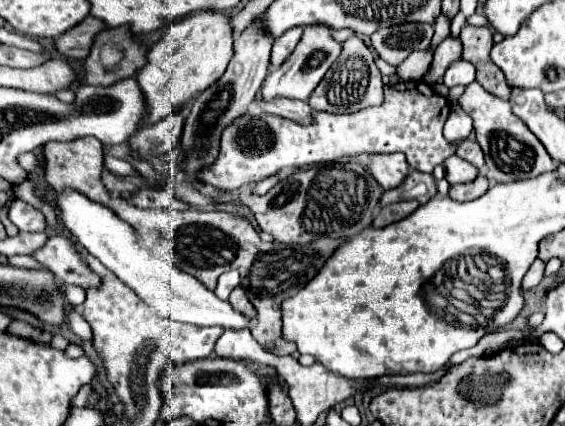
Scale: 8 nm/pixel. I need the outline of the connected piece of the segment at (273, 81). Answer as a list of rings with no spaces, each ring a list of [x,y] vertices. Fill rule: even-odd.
[[[315,24],[315,26],[307,26],[303,32],[301,42],[295,48],[295,54],[291,54],[281,68],[273,70],[263,88],[261,88],[261,96],[265,102],[271,102],[275,98],[297,98],[297,100],[307,101],[311,92],[317,88],[317,84],[321,82],[321,78],[325,76],[325,72],[329,70],[329,66],[337,60],[341,52],[341,44],[331,40],[329,36],[329,28]]]

